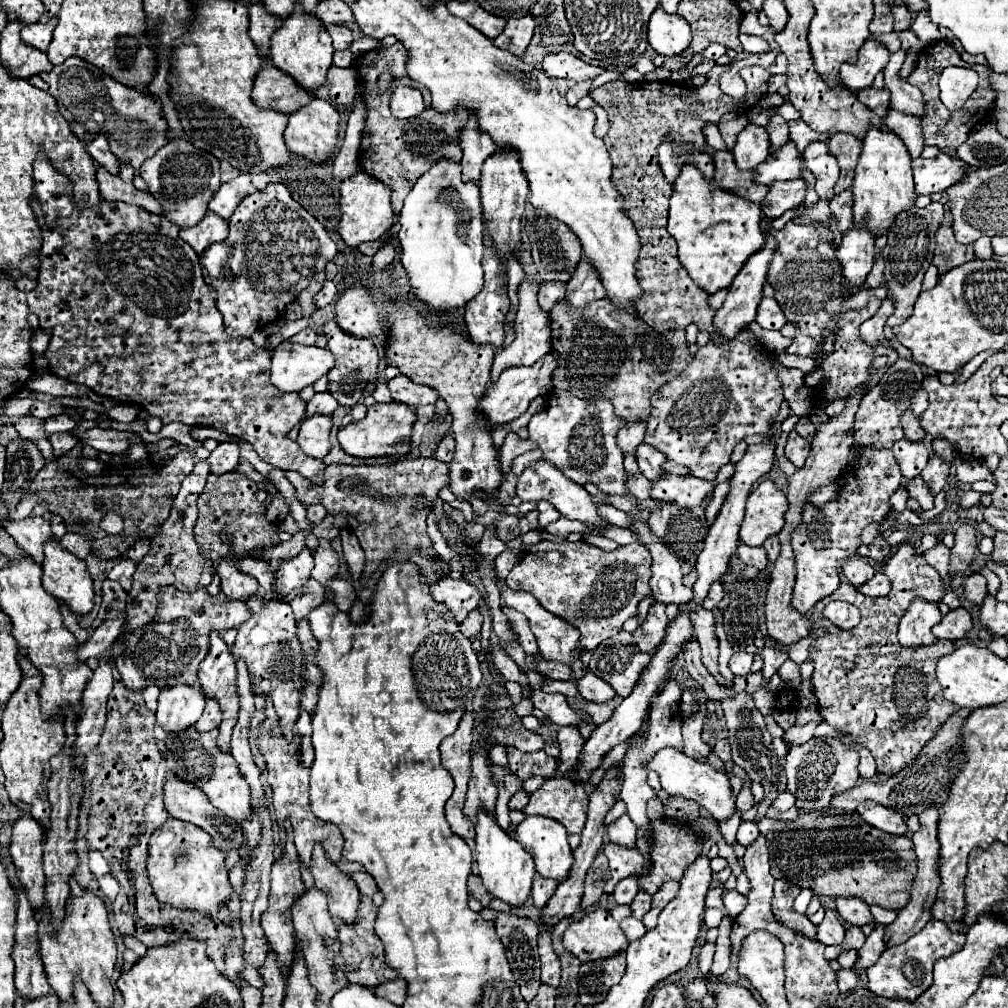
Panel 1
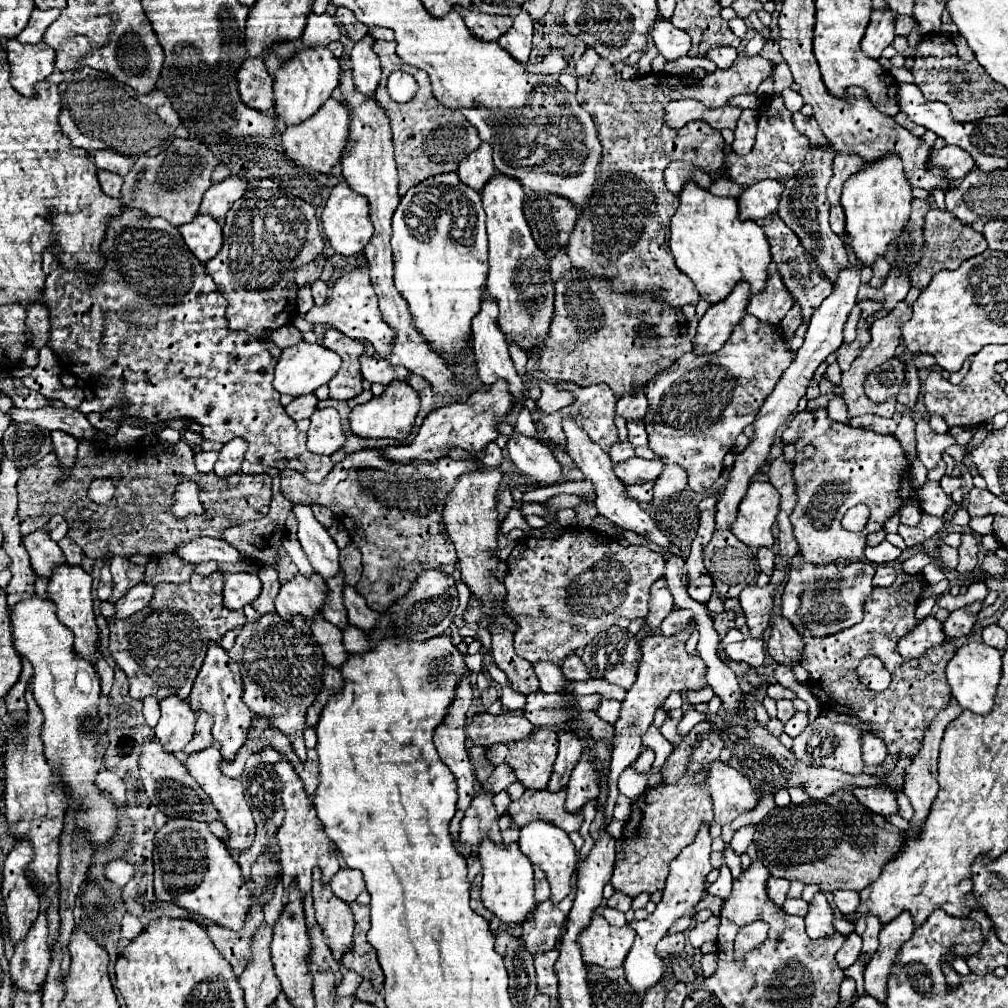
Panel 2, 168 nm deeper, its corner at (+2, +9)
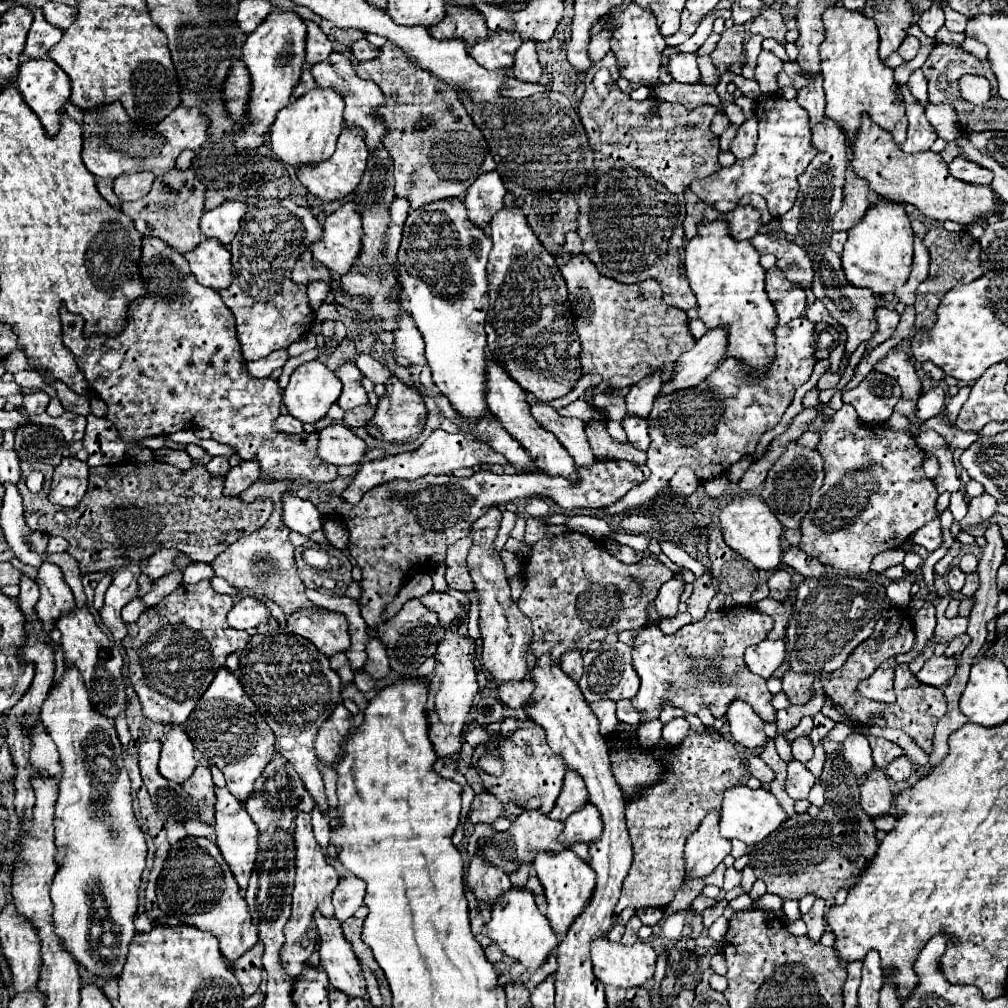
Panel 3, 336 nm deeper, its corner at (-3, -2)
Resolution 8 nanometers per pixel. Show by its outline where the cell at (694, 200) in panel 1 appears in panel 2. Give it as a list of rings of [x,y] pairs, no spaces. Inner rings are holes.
[[[687,181],[687,185],[683,185],[683,191],[679,193],[679,207],[677,207],[675,215],[671,217],[669,247],[675,257],[677,267],[695,283],[701,297],[709,303],[723,301],[731,293],[731,289],[737,281],[749,281],[751,293],[759,293],[765,287],[767,265],[771,261],[767,237],[755,221],[751,221],[751,219],[743,221],[739,217],[739,201],[735,197],[715,197],[707,189],[699,189],[699,185],[695,185],[695,181]]]

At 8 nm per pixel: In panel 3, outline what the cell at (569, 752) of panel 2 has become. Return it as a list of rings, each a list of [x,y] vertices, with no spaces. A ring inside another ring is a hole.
[[[568,770],[564,786],[562,786],[562,792],[560,792],[560,796],[556,800],[556,806],[548,816],[552,820],[564,822],[572,812],[580,810],[586,802],[588,802],[588,792],[586,792],[584,780],[576,772]]]

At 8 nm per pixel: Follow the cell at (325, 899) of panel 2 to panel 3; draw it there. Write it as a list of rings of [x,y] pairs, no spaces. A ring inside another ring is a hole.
[[[318,912],[314,916],[318,924],[318,934],[322,938],[318,952],[332,988],[344,992],[350,998],[364,998],[370,1004],[358,958],[354,956],[352,946],[348,946],[340,922],[336,918],[324,918]]]

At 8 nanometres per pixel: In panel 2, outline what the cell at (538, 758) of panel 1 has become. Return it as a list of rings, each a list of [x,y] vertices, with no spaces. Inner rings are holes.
[[[537,727],[531,731],[527,739],[511,741],[511,743],[497,743],[487,747],[487,757],[493,765],[509,763],[517,775],[517,781],[521,781],[527,789],[545,789],[549,775],[553,771],[553,761],[557,755],[557,733],[549,727]]]

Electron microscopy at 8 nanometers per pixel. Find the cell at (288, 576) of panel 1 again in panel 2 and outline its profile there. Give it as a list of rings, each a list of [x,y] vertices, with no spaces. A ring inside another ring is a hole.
[[[297,573],[293,581],[281,585],[281,591],[275,599],[275,609],[287,621],[291,621],[291,617],[295,615],[303,615],[305,619],[309,619],[315,615],[315,611],[321,609],[325,597],[327,587],[317,573],[309,577]]]

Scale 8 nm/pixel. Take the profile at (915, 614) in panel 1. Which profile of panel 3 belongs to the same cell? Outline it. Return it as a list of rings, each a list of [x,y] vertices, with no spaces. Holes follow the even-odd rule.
[[[932,656],[924,668],[916,674],[918,682],[922,684],[928,684],[928,686],[934,686],[934,688],[940,688],[944,690],[944,684],[948,684],[948,680],[954,676],[956,672],[956,658],[946,658],[946,656]]]

